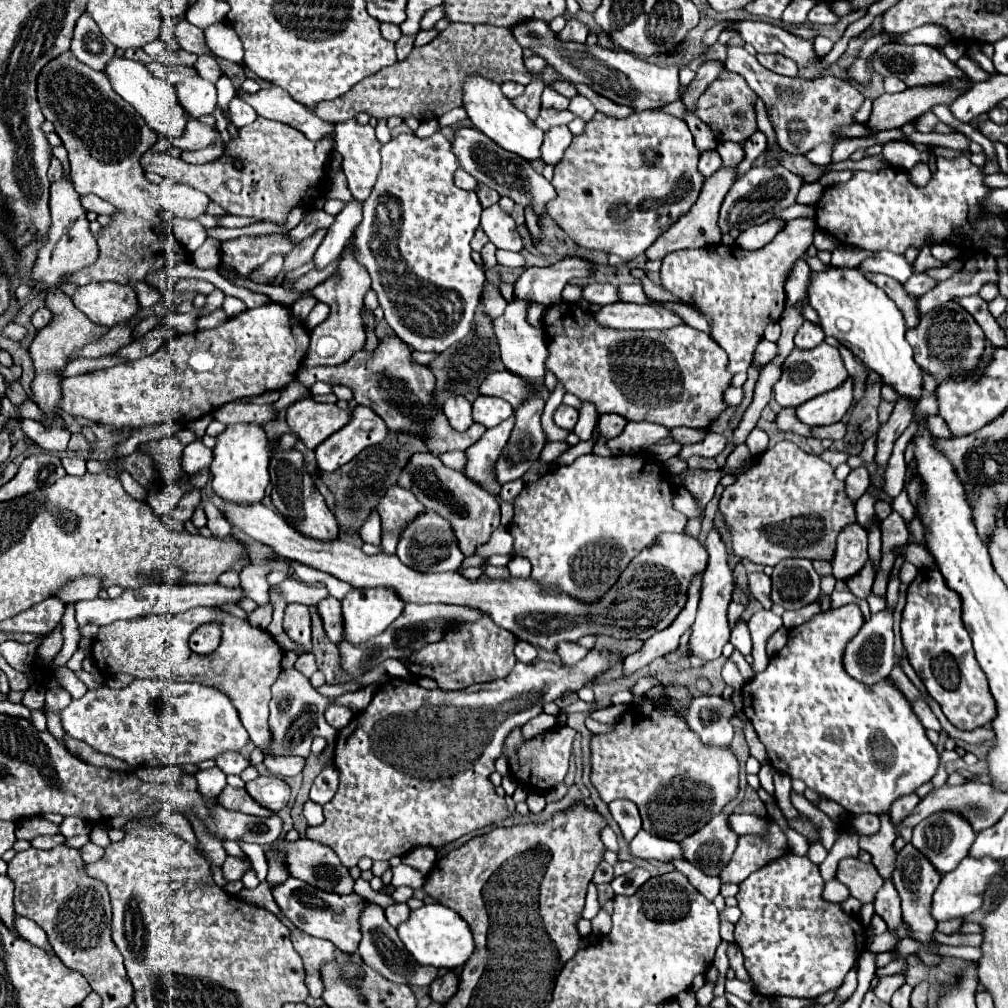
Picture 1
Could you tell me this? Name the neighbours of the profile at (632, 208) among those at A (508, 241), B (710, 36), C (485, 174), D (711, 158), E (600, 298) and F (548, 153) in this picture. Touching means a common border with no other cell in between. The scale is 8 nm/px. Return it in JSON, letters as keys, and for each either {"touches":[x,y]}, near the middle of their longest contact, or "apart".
{"A":"apart","B":"apart","C":{"touches":[551,199]},"D":{"touches":[697,167]},"E":"apart","F":{"touches":[565,151]}}

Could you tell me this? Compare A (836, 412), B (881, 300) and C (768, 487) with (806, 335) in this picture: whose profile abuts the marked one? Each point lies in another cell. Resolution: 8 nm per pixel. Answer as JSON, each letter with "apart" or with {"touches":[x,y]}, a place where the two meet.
{"A":"apart","B":{"touches":[822,329]},"C":"apart"}

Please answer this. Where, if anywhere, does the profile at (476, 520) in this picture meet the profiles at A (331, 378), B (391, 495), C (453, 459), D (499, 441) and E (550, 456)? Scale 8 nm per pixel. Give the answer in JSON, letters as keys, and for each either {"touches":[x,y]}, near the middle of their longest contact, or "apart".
{"A":{"touches":[432,453]},"B":{"touches":[413,494]},"C":{"touches":[448,466]},"D":{"touches":[479,484]},"E":"apart"}

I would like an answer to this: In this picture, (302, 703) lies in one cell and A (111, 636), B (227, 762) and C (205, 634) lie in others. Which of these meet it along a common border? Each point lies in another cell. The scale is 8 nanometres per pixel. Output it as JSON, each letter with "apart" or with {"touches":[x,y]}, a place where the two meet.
{"A":{"touches":[269,711]},"B":"apart","C":"apart"}

